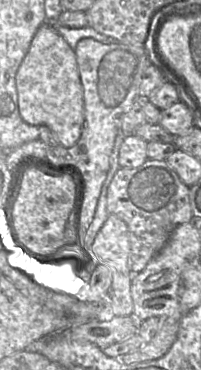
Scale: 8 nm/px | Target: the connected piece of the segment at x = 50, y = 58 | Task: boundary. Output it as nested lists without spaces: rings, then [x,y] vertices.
[[[49,21],[36,31],[18,68],[16,90],[18,110],[24,122],[46,126],[65,148],[76,144],[84,123],[83,87],[74,50]]]

